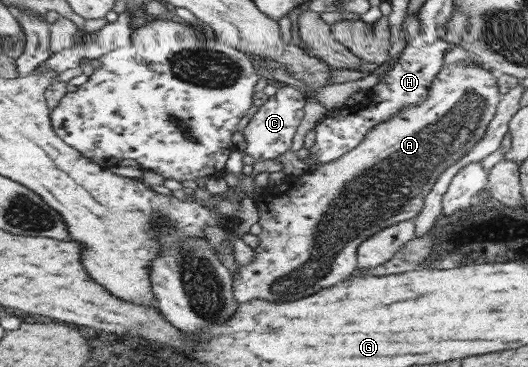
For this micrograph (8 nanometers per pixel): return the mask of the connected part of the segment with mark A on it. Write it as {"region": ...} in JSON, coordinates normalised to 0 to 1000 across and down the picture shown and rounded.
{"region":[[[867,163],[867,172],[843,177],[822,221],[820,243],[814,248],[814,264],[807,270],[807,281],[795,281],[792,289],[769,289],[758,319],[746,319],[746,324],[723,335],[708,357],[701,357],[701,368],[695,368],[682,398],[655,414],[648,431],[595,452],[595,460],[578,480],[544,480],[534,501],[502,507],[487,540],[479,545],[489,569],[489,605],[494,616],[492,635],[485,640],[489,668],[477,676],[483,687],[481,703],[466,722],[447,717],[447,733],[439,741],[439,755],[443,755],[443,777],[439,777],[443,782],[443,815],[451,826],[477,820],[477,815],[504,815],[504,820],[515,820],[515,826],[561,820],[561,815],[576,815],[583,804],[595,804],[595,798],[602,798],[614,782],[629,782],[633,771],[644,771],[644,766],[652,766],[652,760],[674,747],[680,733],[676,689],[686,662],[733,619],[769,599],[784,602],[803,569],[807,537],[818,523],[822,501],[837,471],[854,450],[860,450],[864,439],[879,431],[902,392],[920,373],[920,357],[924,357],[928,335],[936,327],[936,305],[941,300],[939,286],[945,286],[943,275],[947,275],[938,202],[932,185],[920,193],[905,172],[894,172],[894,163]]]}

